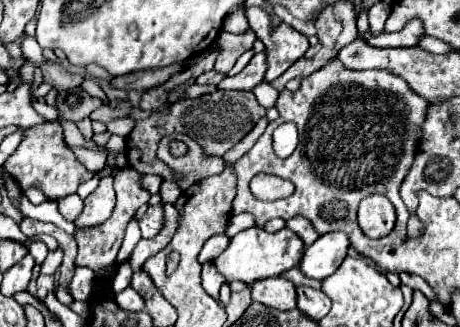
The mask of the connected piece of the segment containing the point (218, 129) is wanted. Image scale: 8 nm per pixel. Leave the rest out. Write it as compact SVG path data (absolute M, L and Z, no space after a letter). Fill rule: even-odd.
M217 90L211 94L203 94L195 100L177 100L161 110L155 110L149 118L139 120L133 130L129 132L129 136L125 138L127 144L127 160L129 166L137 172L143 174L157 174L163 178L159 194L161 194L161 204L157 206L149 206L143 220L139 222L141 226L141 234L143 238L153 238L161 232L163 224L165 224L165 214L163 214L163 204L173 204L177 200L177 196L173 192L179 192L179 186L173 178L173 170L163 164L155 152L157 152L157 144L163 136L181 132L191 136L203 150L207 156L223 156L229 148L233 148L247 132L251 132L251 128L259 122L259 118L265 116L265 108L257 102L257 98L253 96L253 92L237 92L237 90Z

